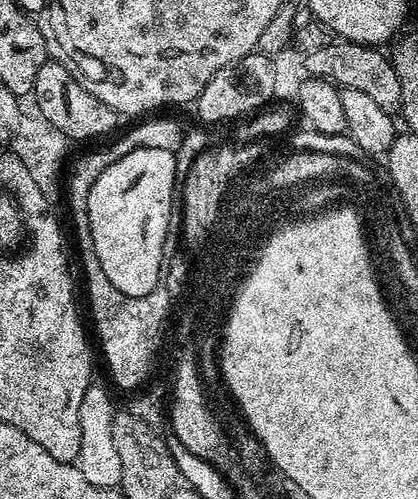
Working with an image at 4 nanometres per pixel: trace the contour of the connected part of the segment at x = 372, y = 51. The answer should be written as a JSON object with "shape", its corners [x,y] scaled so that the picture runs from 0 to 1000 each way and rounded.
{"shape":[[[801,78],[799,86],[746,100],[720,114],[732,134],[730,150],[756,160],[787,160],[811,178],[840,176],[873,186],[909,212],[911,220],[935,228],[962,222],[957,196],[957,156],[947,156],[947,140],[938,132],[931,110],[911,94],[892,88],[854,88],[840,80]]]}

